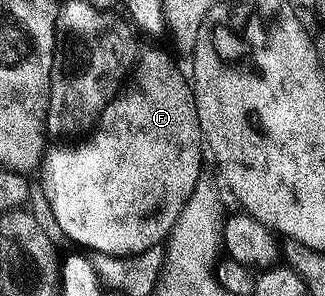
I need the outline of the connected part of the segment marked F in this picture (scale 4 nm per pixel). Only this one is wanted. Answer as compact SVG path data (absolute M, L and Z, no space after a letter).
M149 57L140 62L132 70L131 80L124 91L117 93L113 101L104 107L100 114L100 120L95 128L84 139L76 143L61 143L58 149L50 148L46 152L39 166L39 182L45 189L47 202L51 205L55 220L62 228L64 236L75 244L82 245L85 249L94 249L94 254L105 254L108 257L135 256L135 254L147 251L148 248L162 244L168 238L173 224L179 219L191 191L195 191L197 181L203 176L201 169L201 153L203 157L203 134L197 122L197 105L193 101L193 90L190 82L181 74L180 68L169 57Z

